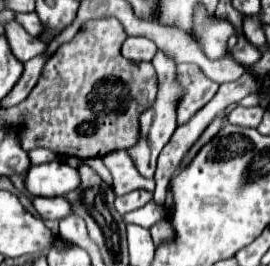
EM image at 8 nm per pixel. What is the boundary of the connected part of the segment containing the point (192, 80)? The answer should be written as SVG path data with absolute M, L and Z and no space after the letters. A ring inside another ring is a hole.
M182 63L178 65L178 81L184 87L186 95L178 105L178 125L186 123L198 109L202 109L218 91L218 83L208 79L198 65Z

